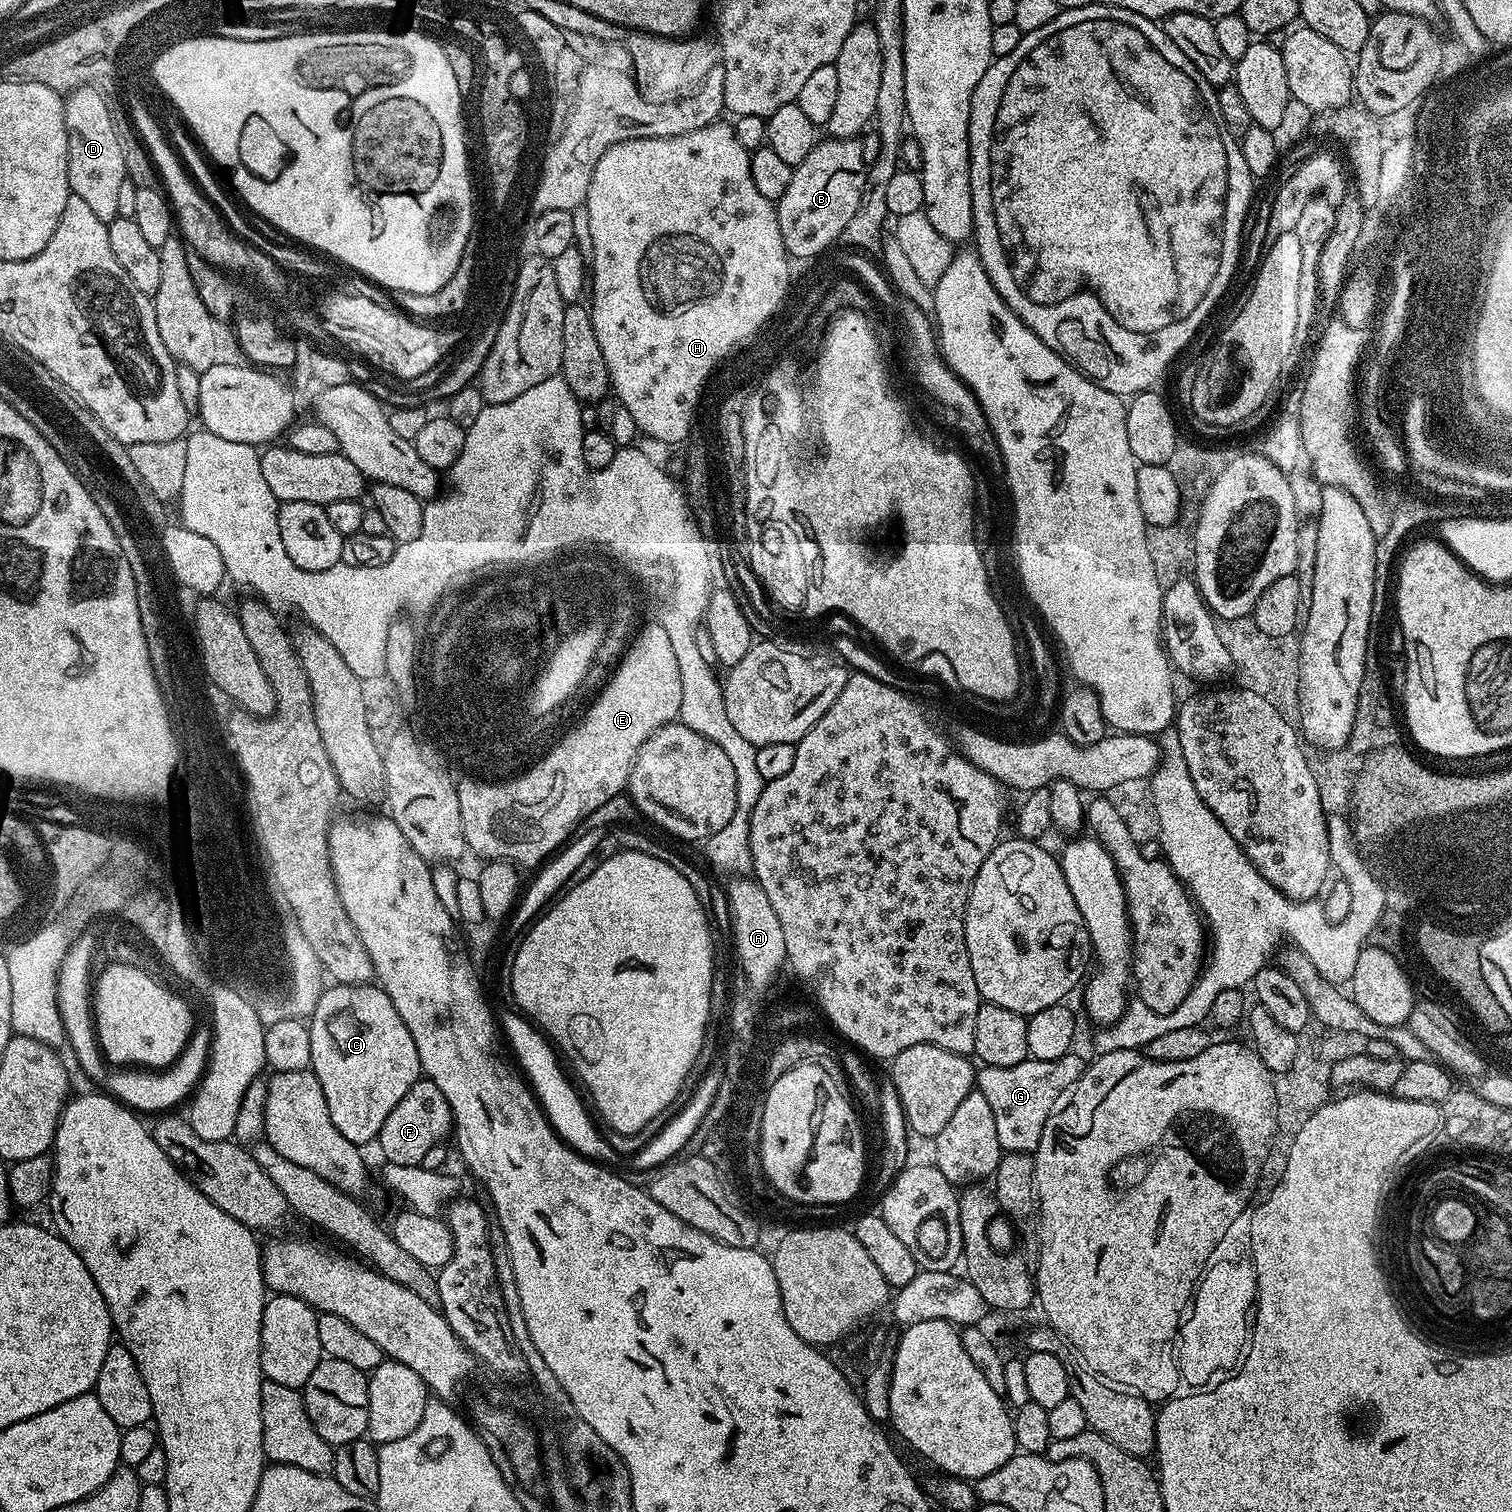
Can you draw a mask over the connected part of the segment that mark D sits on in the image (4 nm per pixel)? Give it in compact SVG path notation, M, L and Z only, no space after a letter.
M81 86L67 93L64 121L68 131L68 187L71 195L82 198L104 224L118 216L118 190L128 171L124 165L124 144L116 133L112 112L96 86Z

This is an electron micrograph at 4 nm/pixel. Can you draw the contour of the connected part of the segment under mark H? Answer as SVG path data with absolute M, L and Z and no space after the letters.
M717 122L715 124L707 124L704 128L699 128L693 132L687 132L681 136L642 136L639 140L624 140L620 144L615 144L613 148L608 148L606 154L602 154L602 158L598 162L598 166L594 170L594 178L592 185L588 191L586 201L586 209L588 208L588 236L592 239L592 256L590 252L590 292L592 288L592 304L590 303L590 311L593 320L594 334L597 335L598 345L602 348L602 355L606 360L606 367L609 371L611 380L611 391L614 393L615 399L618 401L619 407L625 412L628 411L628 416L649 436L652 440L661 440L664 444L680 444L683 445L689 439L689 435L694 428L696 414L701 407L700 391L704 388L704 383L708 380L708 375L715 370L719 365L725 363L726 354L730 354L732 344L737 345L737 341L742 340L748 333L752 333L757 324L760 324L764 317L768 316L772 309L776 308L776 304L780 303L780 297L784 295L784 285L787 284L787 279L792 275L792 268L789 268L790 257L786 246L782 242L782 230L778 226L778 218L776 217L776 205L773 201L762 198L761 191L754 184L752 177L752 157L749 150L744 148L736 137L736 132L731 123Z

